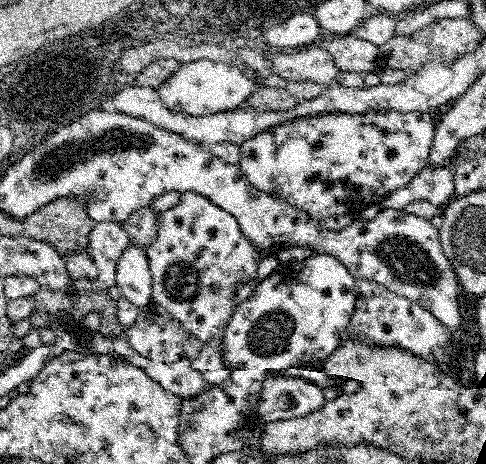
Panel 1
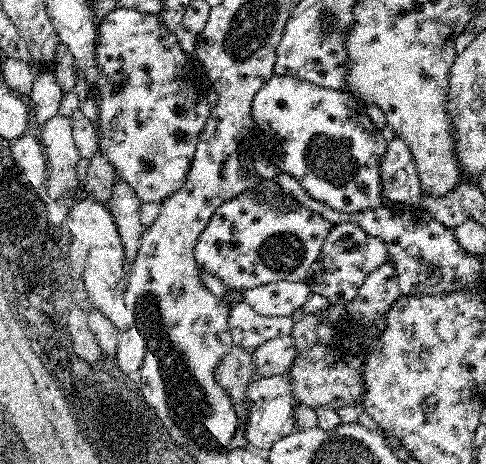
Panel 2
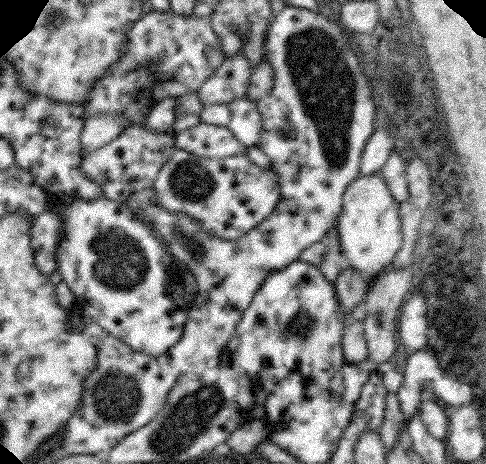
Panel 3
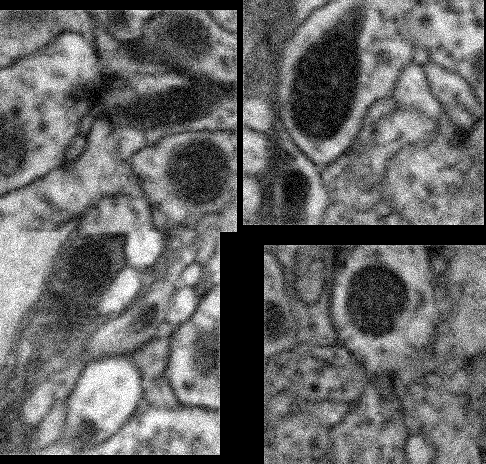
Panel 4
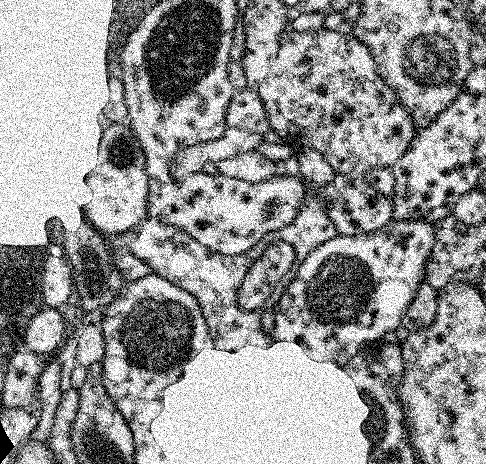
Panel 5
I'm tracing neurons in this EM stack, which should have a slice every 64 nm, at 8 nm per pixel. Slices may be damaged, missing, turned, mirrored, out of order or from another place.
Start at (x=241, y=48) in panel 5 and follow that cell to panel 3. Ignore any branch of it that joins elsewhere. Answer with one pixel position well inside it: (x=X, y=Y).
(x=241, y=25)

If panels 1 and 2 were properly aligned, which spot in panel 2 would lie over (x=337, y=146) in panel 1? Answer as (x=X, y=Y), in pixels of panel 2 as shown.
(x=140, y=106)

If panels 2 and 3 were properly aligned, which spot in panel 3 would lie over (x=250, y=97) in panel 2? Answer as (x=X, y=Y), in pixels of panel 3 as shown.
(x=183, y=340)

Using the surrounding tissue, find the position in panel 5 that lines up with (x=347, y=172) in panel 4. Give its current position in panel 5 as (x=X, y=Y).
(x=253, y=1)

